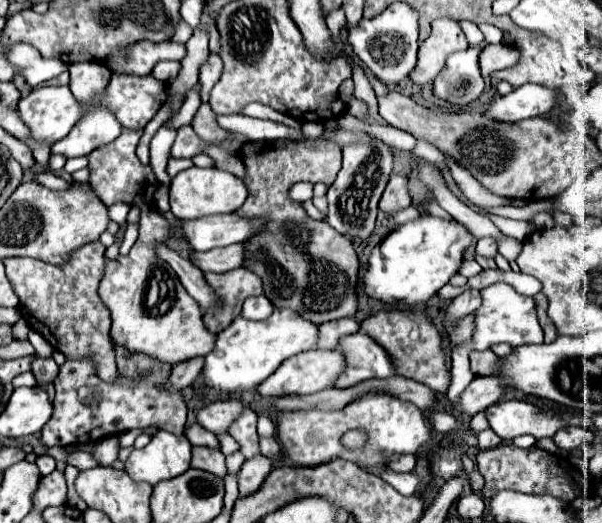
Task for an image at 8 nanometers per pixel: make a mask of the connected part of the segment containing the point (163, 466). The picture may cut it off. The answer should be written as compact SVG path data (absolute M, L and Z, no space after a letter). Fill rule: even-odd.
M159 431L143 449L133 449L125 461L125 471L139 483L157 485L159 481L173 479L189 469L191 443L185 435Z

